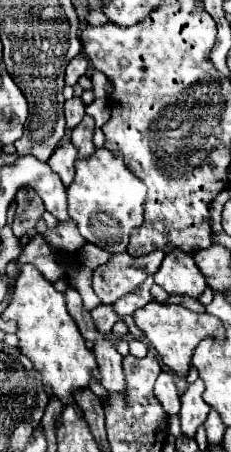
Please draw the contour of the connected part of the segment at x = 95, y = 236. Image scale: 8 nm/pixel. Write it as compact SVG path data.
M102 147L90 159L76 161L76 177L68 189L68 215L78 223L88 243L116 255L126 251L132 229L142 225L144 197L146 185L126 169L120 155Z

